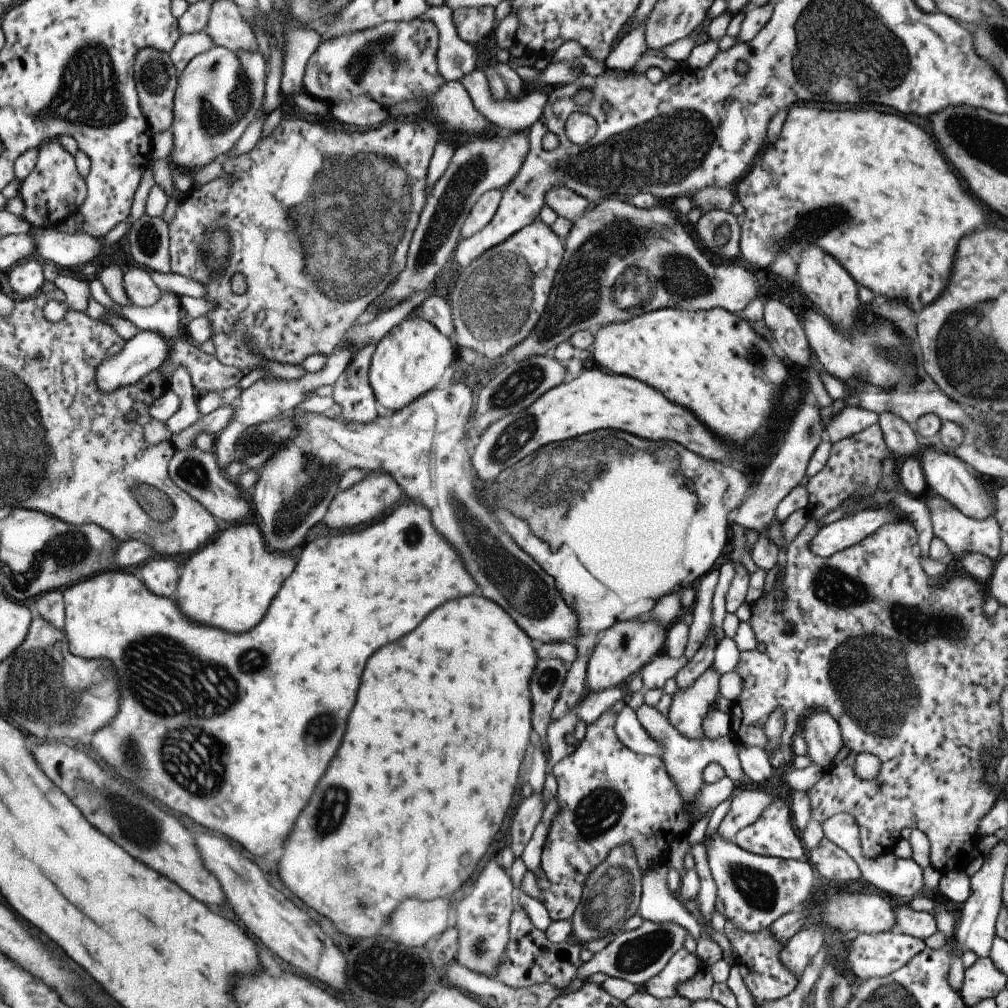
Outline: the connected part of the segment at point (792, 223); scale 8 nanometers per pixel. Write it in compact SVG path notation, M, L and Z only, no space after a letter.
M793 104L789 108L781 134L777 136L777 142L767 144L765 152L753 162L751 170L735 184L735 200L743 206L745 214L741 216L741 238L739 238L739 254L741 260L747 266L757 266L757 270L769 270L769 266L779 258L779 254L801 254L809 246L819 246L823 252L827 252L831 258L835 258L847 272L853 276L853 280L869 290L873 290L877 300L905 300L905 304L919 314L925 304L935 300L939 292L945 286L945 278L951 270L951 258L957 246L957 240L983 222L983 208L977 200L973 200L965 188L961 186L955 172L947 166L947 162L937 152L933 140L929 134L925 134L921 128L913 126L911 122L903 120L897 114L889 112L873 112L873 110L817 110L805 104Z

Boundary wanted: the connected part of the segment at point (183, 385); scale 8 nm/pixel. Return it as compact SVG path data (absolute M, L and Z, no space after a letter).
M181 366L181 368L177 370L177 374L171 378L171 390L181 396L183 406L181 406L181 410L179 410L175 416L171 416L171 418L165 422L165 430L171 432L173 436L177 436L177 434L193 428L193 426L201 420L203 412L199 410L197 386L193 384L193 376L189 374L187 368Z

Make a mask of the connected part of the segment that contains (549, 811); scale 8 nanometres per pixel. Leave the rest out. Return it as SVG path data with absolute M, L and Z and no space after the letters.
M553 796L547 804L545 804L545 812L543 812L543 820L537 826L537 832L533 836L533 840L529 842L523 858L529 866L529 872L537 874L539 880L539 888L545 892L547 890L547 874L545 874L545 866L543 866L543 854L545 854L545 838L549 834L549 826L555 818L555 814L559 812L559 800L557 796Z

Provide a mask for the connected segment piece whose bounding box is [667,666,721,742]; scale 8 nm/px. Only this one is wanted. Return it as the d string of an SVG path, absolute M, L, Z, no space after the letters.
M707 668L691 688L685 692L673 694L673 704L669 708L669 724L689 740L703 740L703 718L705 714L715 708L715 702L721 698L719 694L719 678L721 674L715 668Z

